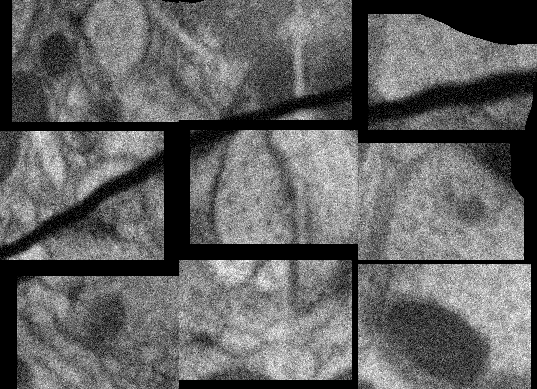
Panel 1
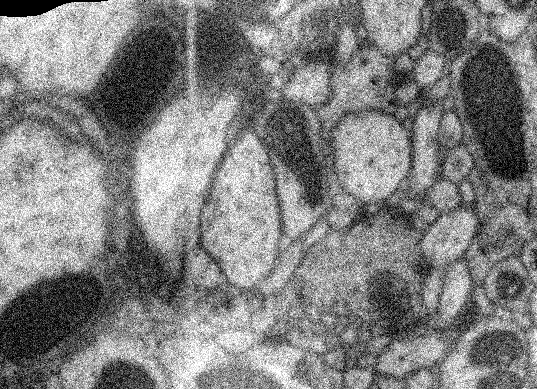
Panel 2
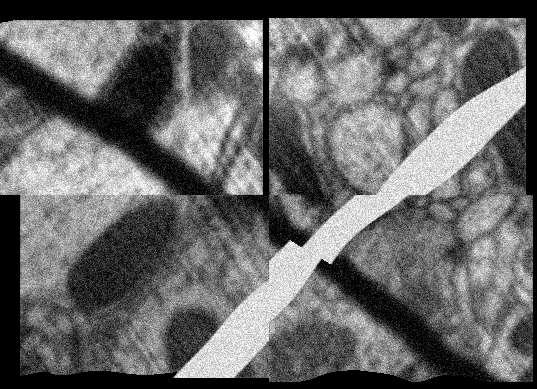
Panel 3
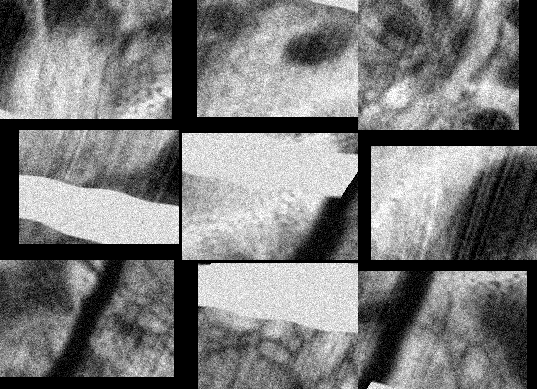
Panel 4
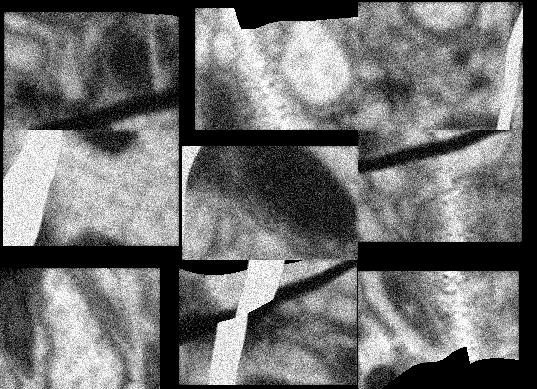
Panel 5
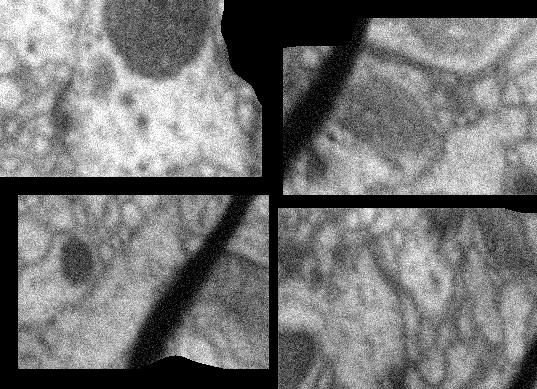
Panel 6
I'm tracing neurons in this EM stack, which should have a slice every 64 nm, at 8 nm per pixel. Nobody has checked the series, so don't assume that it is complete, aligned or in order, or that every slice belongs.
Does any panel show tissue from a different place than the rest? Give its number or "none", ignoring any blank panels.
6

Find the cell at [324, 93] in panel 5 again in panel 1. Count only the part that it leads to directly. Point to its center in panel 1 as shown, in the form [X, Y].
[116, 25]

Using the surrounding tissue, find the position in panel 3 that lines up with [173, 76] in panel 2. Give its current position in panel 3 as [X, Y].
[167, 98]

